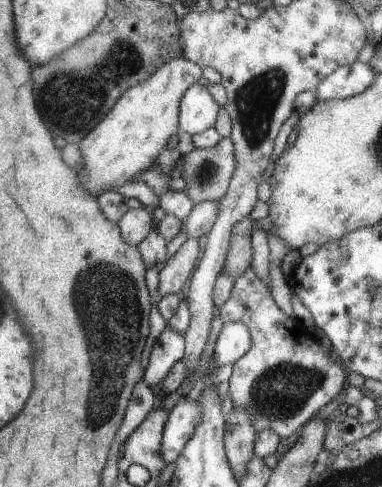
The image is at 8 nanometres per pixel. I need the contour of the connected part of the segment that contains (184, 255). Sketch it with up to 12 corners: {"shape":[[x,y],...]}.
{"shape":[[187,239],[158,272],[159,296],[184,290],[201,255]]}

